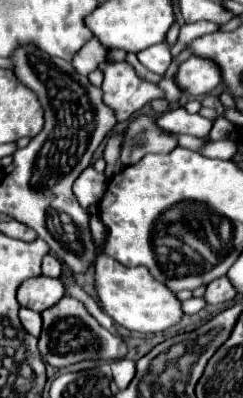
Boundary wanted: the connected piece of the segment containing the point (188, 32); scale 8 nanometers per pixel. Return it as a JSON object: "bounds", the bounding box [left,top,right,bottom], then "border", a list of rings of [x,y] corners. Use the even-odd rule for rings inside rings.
{"bounds":[172,22,218,58],"border":[[[198,22],[198,24],[184,24],[182,30],[180,30],[180,38],[176,42],[176,46],[172,46],[172,56],[178,58],[180,52],[194,40],[194,38],[200,38],[204,34],[210,34],[210,32],[216,32],[218,26],[216,24],[210,24],[210,22]]]}

